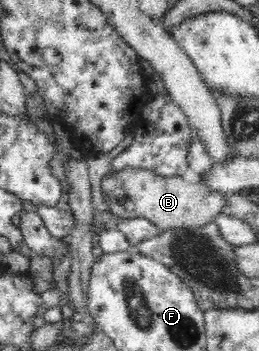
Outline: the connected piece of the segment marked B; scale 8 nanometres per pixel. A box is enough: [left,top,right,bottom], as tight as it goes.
[102,167,227,234]

